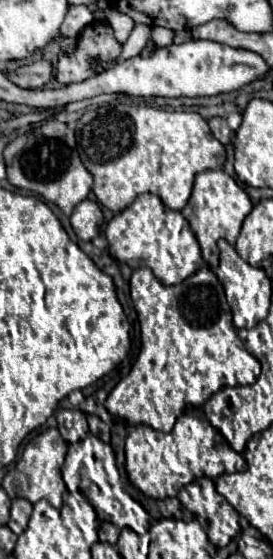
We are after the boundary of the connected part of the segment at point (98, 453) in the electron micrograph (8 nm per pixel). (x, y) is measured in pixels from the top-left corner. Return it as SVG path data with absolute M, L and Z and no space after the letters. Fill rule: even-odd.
M88 433L85 438L69 445L61 470L67 489L81 491L85 485L85 496L98 516L99 513L107 515L111 522L120 529L129 527L139 535L147 533L150 527L150 515L136 499L143 496L142 492L129 482L125 470L124 450L123 457L119 459L117 451L110 444L104 443L100 439L90 439L98 438L91 433Z

